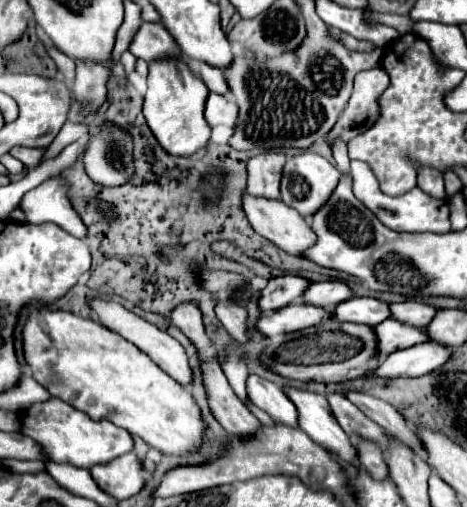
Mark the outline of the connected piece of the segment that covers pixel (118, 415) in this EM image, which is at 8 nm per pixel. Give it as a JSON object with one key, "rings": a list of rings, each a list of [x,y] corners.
{"rings":[[[34,309],[24,325],[24,357],[32,371],[32,377],[44,385],[52,397],[58,397],[76,409],[84,409],[92,419],[108,417],[114,425],[130,431],[132,435],[140,435],[150,447],[162,451],[164,455],[188,455],[204,445],[206,437],[206,421],[192,393],[174,381],[168,373],[164,373],[142,349],[134,343],[126,341],[118,333],[100,325],[98,321],[78,317],[68,311],[50,311],[50,309]]]}

